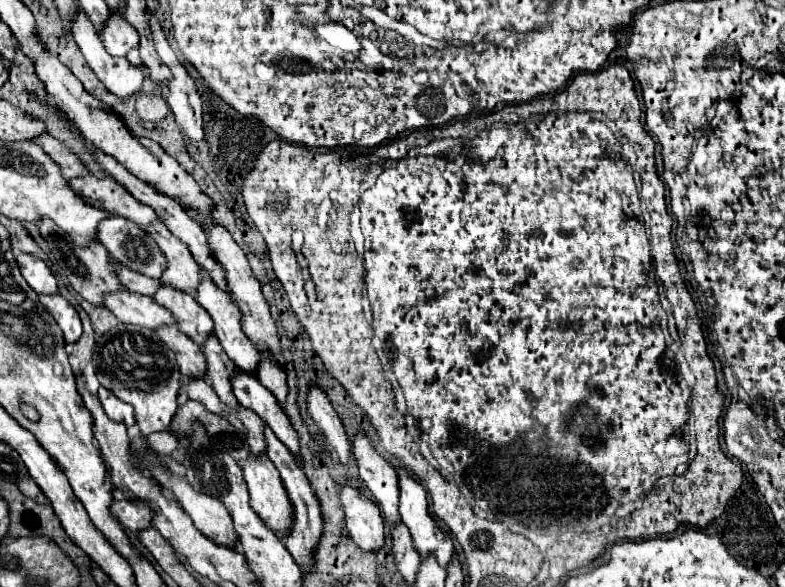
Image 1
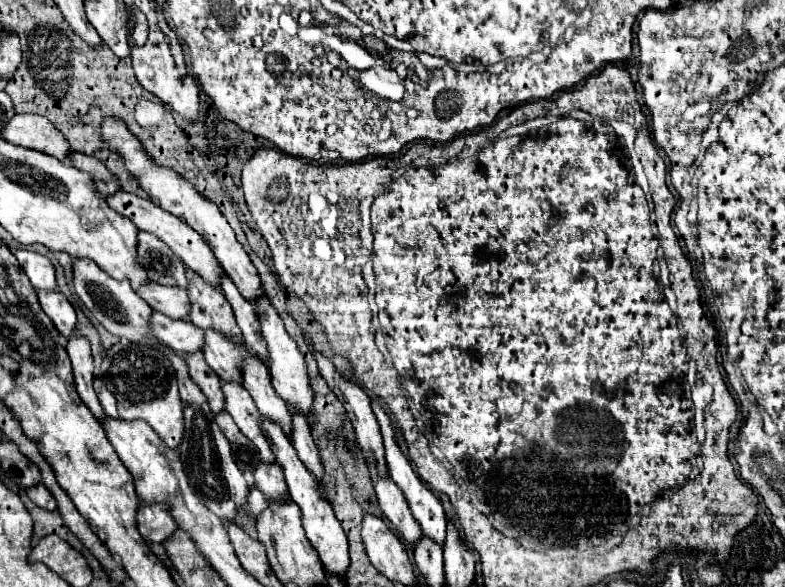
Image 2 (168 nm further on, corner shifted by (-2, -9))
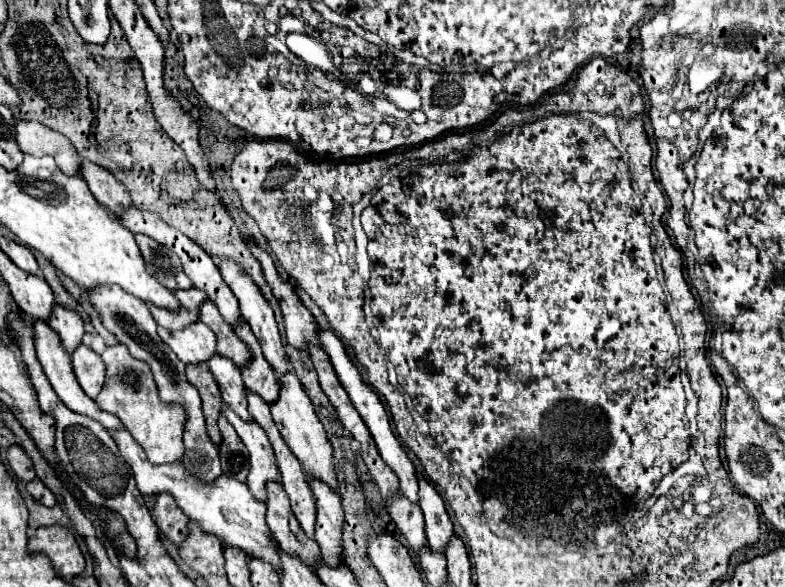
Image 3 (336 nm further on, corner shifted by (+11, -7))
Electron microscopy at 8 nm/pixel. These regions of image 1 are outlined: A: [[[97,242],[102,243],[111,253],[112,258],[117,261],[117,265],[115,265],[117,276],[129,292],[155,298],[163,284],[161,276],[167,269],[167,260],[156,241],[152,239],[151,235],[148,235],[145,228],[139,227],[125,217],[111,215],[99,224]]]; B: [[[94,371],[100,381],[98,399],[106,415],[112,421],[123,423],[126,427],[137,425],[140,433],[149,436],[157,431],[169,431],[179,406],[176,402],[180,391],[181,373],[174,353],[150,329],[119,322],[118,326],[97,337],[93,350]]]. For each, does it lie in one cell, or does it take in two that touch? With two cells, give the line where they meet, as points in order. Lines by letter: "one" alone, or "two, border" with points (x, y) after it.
A: two, border (117, 264), (121, 263), (147, 276), (160, 278)
B: two, border (100, 386), (102, 385), (109, 392), (131, 406), (135, 423)

